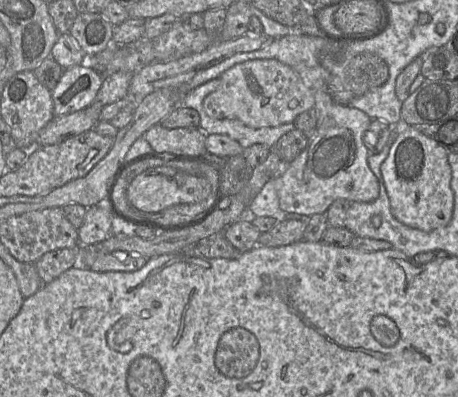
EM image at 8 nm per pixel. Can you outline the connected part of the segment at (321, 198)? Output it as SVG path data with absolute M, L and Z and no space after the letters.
M327 88L314 92L317 126L308 136L305 149L292 162L283 165L276 176L276 188L282 214L299 214L310 217L326 214L337 199L350 202L372 202L379 195L379 182L368 165L369 153L363 135L371 118L349 105L336 103Z

